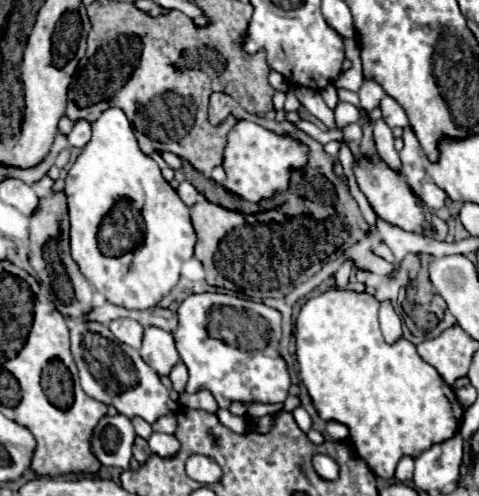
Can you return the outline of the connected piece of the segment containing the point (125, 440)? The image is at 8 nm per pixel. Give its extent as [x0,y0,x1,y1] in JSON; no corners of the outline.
[91,416,135,470]

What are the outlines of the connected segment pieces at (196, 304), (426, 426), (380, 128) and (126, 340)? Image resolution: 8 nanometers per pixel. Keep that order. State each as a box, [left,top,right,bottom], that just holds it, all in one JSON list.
[[173,292,289,408],[295,288,463,480],[373,118,401,170],[109,318,143,350]]

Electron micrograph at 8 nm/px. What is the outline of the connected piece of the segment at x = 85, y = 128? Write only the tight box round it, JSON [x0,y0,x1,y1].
[67,120,91,148]

